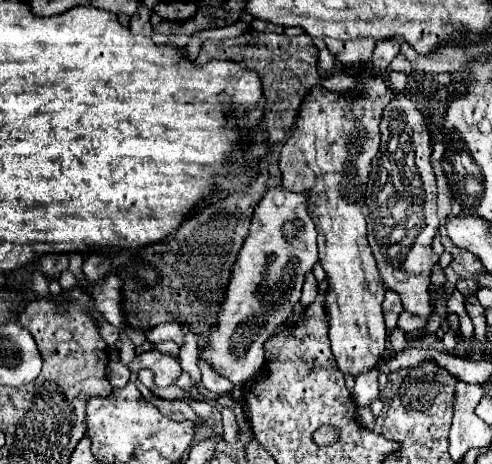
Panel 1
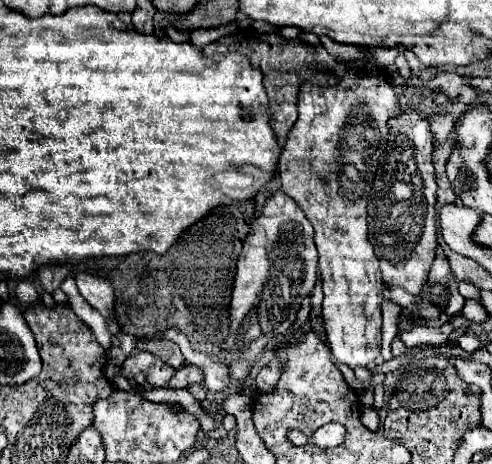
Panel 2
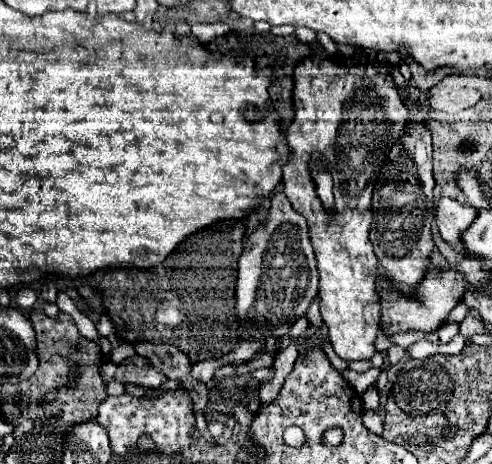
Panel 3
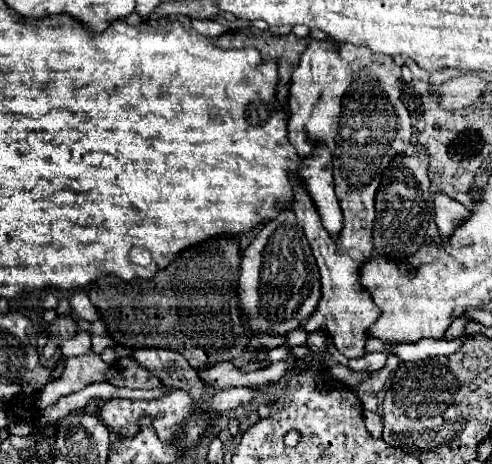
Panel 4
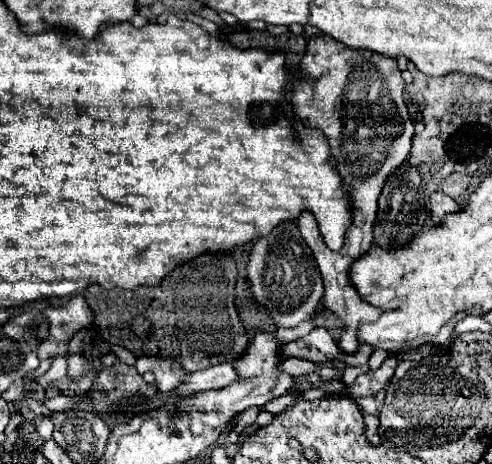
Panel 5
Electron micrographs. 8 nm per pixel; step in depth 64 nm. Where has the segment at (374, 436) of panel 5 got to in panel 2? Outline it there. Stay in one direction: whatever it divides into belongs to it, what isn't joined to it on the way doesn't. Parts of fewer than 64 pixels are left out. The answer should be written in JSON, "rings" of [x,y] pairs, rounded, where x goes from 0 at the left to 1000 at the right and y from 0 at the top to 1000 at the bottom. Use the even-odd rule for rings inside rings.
{"rings":[[[740,879],[740,888],[736,888],[732,905],[736,905],[736,914],[740,914],[748,927],[756,927],[756,931],[764,931],[764,927],[768,927],[772,905],[768,905],[768,888],[764,888],[760,879]]]}

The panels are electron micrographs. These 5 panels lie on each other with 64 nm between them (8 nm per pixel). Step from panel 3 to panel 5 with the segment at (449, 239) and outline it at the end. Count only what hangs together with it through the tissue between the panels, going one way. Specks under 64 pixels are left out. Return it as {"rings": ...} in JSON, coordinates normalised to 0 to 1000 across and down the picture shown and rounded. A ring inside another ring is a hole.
{"rings":[[[886,414],[874,422],[874,457],[878,457],[882,483],[894,483],[907,461],[919,461],[931,453],[935,453],[935,444],[915,422],[907,422],[898,414]]]}

